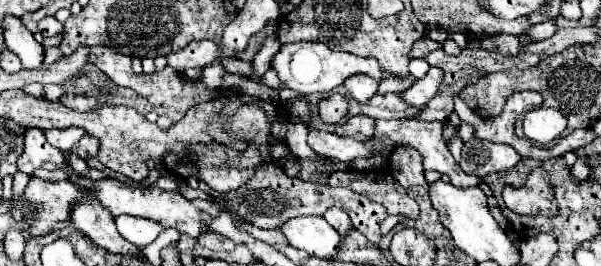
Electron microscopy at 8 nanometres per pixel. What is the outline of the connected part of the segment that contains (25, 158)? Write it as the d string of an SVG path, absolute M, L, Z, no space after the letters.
M28 128L26 130L24 152L18 158L18 170L24 172L24 174L32 174L44 162L56 162L60 168L68 166L64 162L64 152L60 152L54 146L50 146L40 128Z

